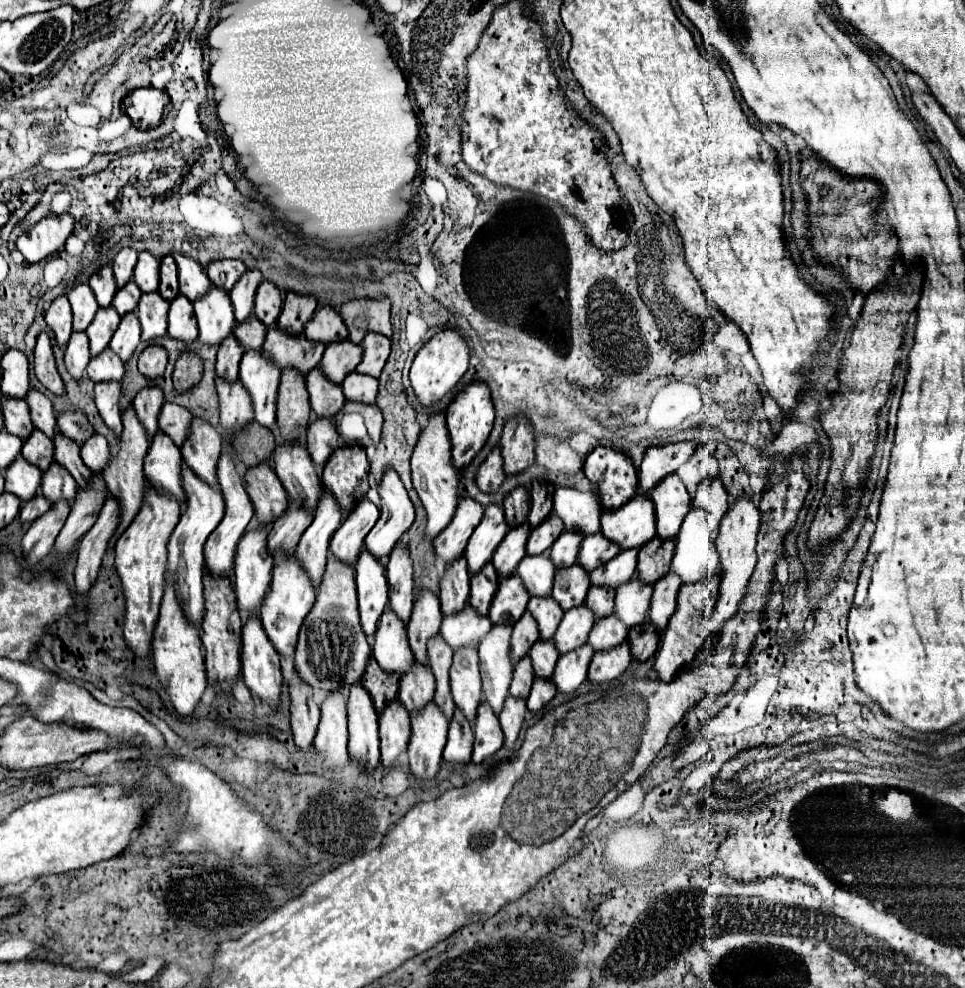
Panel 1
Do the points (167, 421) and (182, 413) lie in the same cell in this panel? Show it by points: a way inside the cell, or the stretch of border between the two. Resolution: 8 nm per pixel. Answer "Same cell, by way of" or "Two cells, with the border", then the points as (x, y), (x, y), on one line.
Same cell, by way of (174, 417)

